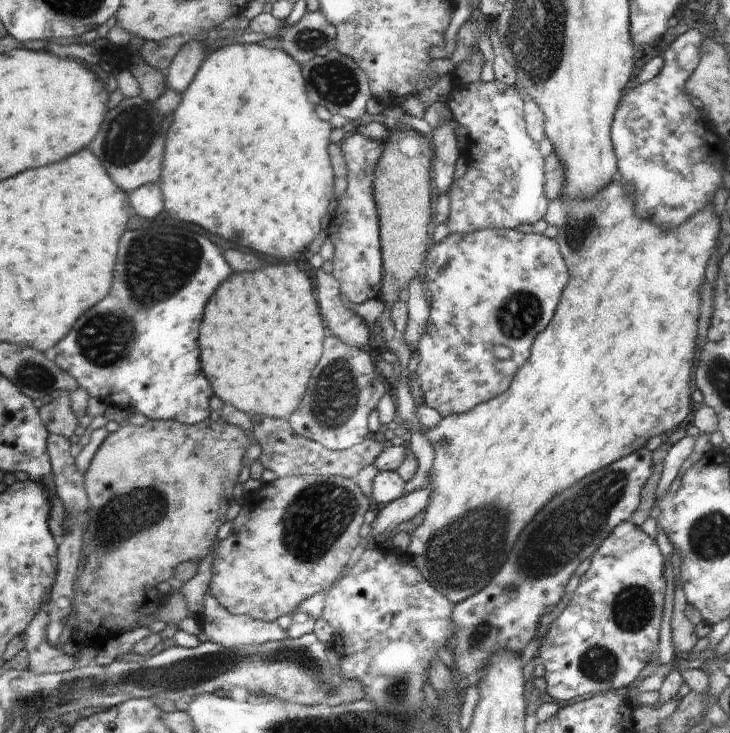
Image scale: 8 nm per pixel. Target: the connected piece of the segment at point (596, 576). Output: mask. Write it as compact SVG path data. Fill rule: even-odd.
M631 521L620 522L614 530L608 534L606 540L598 547L592 556L590 568L581 576L578 587L570 596L568 605L563 612L550 624L548 632L543 638L542 648L535 658L536 663L542 663L544 666L544 680L547 682L547 694L558 700L558 702L570 702L574 698L580 698L584 694L598 694L606 691L615 691L618 688L630 686L639 677L641 671L649 663L653 652L658 651L658 636L660 634L660 623L662 622L662 613L664 610L664 593L666 592L666 578L664 577L665 567L664 556L660 552L660 548L656 545L654 538L642 531L639 526L636 526Z

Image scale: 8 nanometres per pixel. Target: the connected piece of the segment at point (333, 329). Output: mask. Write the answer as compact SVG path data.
M320 268L315 283L315 297L329 335L338 337L344 344L368 348L370 328L360 315L345 306L334 275Z

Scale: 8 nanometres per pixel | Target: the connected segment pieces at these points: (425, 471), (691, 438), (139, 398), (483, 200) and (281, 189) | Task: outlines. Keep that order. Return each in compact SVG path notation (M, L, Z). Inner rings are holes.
M406 422L403 423L403 426L411 434L409 447L416 457L418 465L416 474L412 477L412 480L408 480L408 482L404 484L404 492L409 493L419 490L426 483L426 478L429 476L435 458L435 452L430 442L428 442L428 438L425 437L425 434L422 433L421 430L410 428Z
M691 431L667 450L664 468L662 469L662 474L656 488L657 500L662 498L662 494L668 492L670 484L680 474L680 468L682 468L684 460L688 459L688 456L694 450L696 436L697 434Z
M182 226L124 232L110 294L86 310L68 336L54 346L58 368L70 374L88 396L96 396L106 404L138 410L149 419L177 420L189 425L206 420L215 401L198 360L198 326L206 302L230 274L232 270L222 252L204 234Z
M501 81L471 82L468 88L452 90L449 109L469 133L466 174L450 188L450 216L446 226L450 233L471 233L488 229L516 229L520 224L536 224L544 218L549 200L544 192L544 161L536 144L526 132L523 106L526 97L516 88Z
M236 42L209 52L194 80L182 93L180 106L174 111L172 125L166 131L164 166L162 166L159 182L164 198L164 211L176 220L198 224L204 230L222 236L224 240L230 240L234 244L242 244L244 248L251 248L260 254L266 254L266 256L288 258L288 261L293 261L294 254L306 252L306 246L312 244L314 236L325 227L323 221L334 194L334 178L338 172L333 166L330 166L328 156L328 145L331 143L330 131L333 127L329 121L322 122L316 116L314 108L316 106L310 102L308 92L306 92L306 82L302 76L301 65L289 54L286 54L283 49L269 49L258 43L242 44Z

